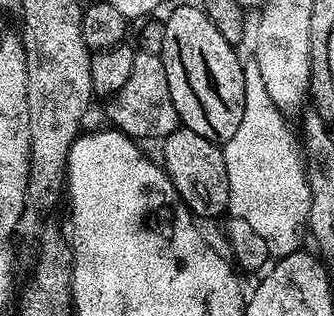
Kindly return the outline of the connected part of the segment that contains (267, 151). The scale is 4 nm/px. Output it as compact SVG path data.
M254 61L244 62L245 73L245 117L241 117L241 125L229 141L222 144L225 168L229 179L229 199L227 211L230 218L246 221L257 229L257 234L264 239L272 256L290 257L294 251L300 250L299 238L305 235L307 218L309 217L309 181L307 171L303 168L303 152L300 140L280 107L269 97L269 89L265 89L265 81L261 77L259 64Z

